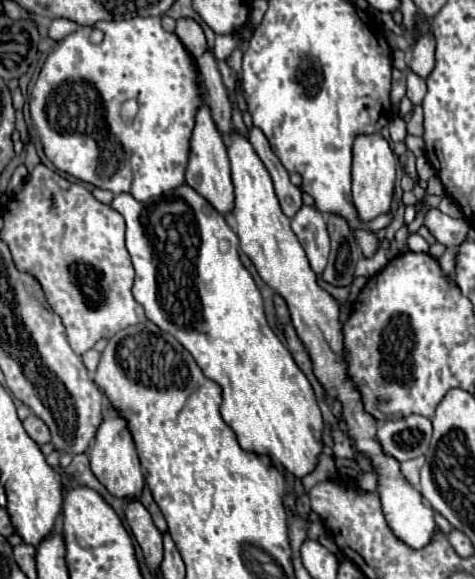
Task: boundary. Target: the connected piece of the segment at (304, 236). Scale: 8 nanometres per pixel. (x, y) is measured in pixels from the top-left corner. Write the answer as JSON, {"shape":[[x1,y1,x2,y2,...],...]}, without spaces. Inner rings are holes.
{"shape":[[303,205,291,219,291,229,303,245,311,269,319,275,325,269,329,255,329,233,325,217,311,205]]}

